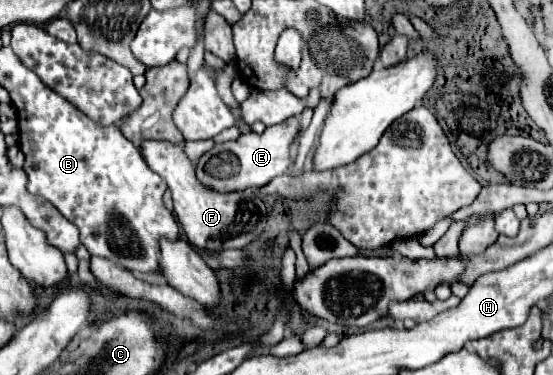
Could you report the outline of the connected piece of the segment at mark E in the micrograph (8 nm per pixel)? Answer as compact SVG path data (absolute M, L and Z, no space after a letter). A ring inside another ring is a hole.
M296 116L288 118L282 124L266 128L262 134L242 134L236 142L224 142L216 144L212 150L208 150L200 160L196 168L196 176L200 182L206 182L208 186L220 190L220 192L232 192L232 190L246 190L246 188L262 188L272 178L282 176L292 166L292 154L290 146L300 134L300 120ZM234 156L238 166L234 168Z

